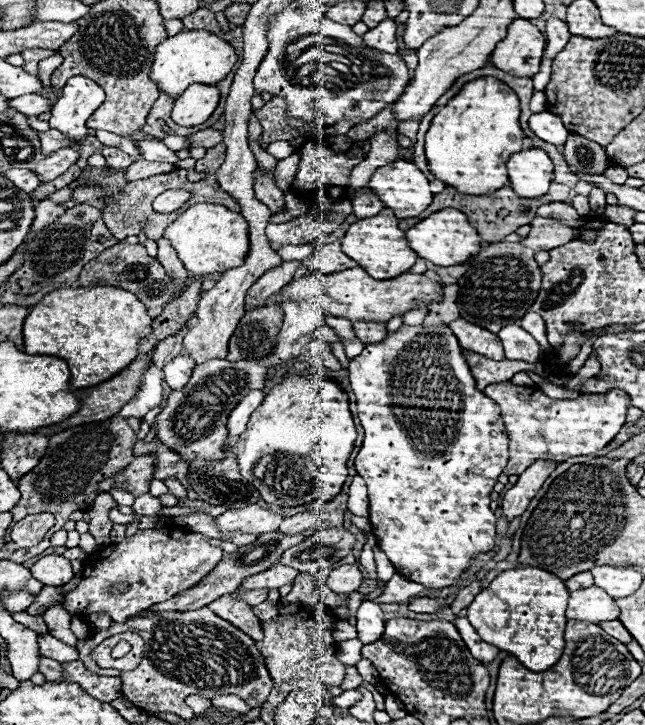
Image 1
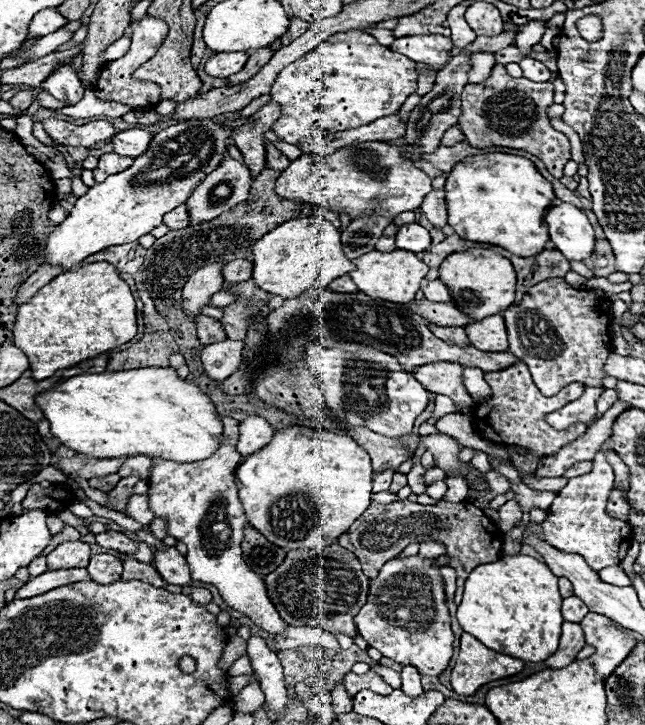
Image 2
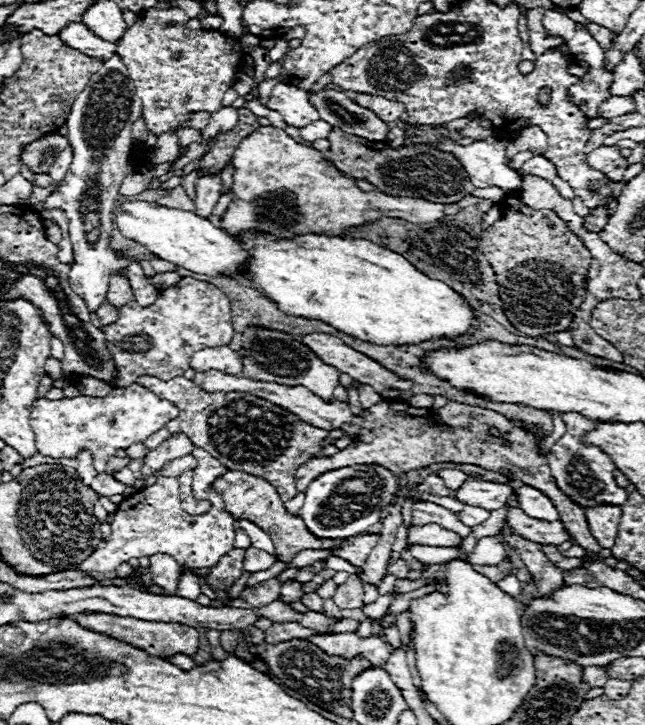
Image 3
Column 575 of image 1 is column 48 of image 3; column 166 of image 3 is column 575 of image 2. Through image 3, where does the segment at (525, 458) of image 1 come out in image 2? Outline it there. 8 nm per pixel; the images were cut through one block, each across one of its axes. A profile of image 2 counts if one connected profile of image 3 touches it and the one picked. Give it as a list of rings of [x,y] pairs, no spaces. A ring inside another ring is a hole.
[[[586,386],[584,394],[580,400],[574,400],[570,404],[566,404],[564,408],[552,412],[546,416],[546,422],[556,428],[556,430],[564,430],[570,424],[576,422],[584,422],[590,424],[594,420],[594,404],[598,400],[598,396],[604,392],[606,388],[594,388],[594,386]]]

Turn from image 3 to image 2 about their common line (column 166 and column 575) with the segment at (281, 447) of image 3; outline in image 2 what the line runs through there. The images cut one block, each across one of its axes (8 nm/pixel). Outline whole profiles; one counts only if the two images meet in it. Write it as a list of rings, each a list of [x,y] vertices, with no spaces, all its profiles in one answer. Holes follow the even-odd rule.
[[[518,362],[516,366],[510,366],[500,372],[486,372],[484,380],[492,388],[492,396],[472,408],[472,418],[476,424],[476,430],[480,438],[490,440],[494,444],[502,446],[516,446],[522,450],[528,450],[538,456],[552,456],[568,442],[576,440],[580,434],[586,432],[586,424],[572,424],[572,428],[566,428],[564,432],[556,432],[554,428],[548,428],[548,422],[544,416],[548,412],[556,412],[556,408],[562,408],[564,404],[578,400],[584,392],[584,384],[570,382],[566,384],[556,396],[542,396],[540,390],[534,386],[532,376],[528,372],[528,366],[524,362]]]

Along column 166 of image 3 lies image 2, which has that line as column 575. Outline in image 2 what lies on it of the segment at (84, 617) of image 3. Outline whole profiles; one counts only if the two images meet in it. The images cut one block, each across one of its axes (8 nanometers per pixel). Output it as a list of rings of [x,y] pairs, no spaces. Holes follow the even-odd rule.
[[[564,622],[562,624],[560,646],[558,646],[558,650],[550,658],[544,660],[546,666],[554,668],[554,670],[568,666],[570,662],[576,660],[576,654],[582,650],[584,644],[586,644],[584,642],[584,632],[582,632],[580,624],[576,624],[576,622]]]

